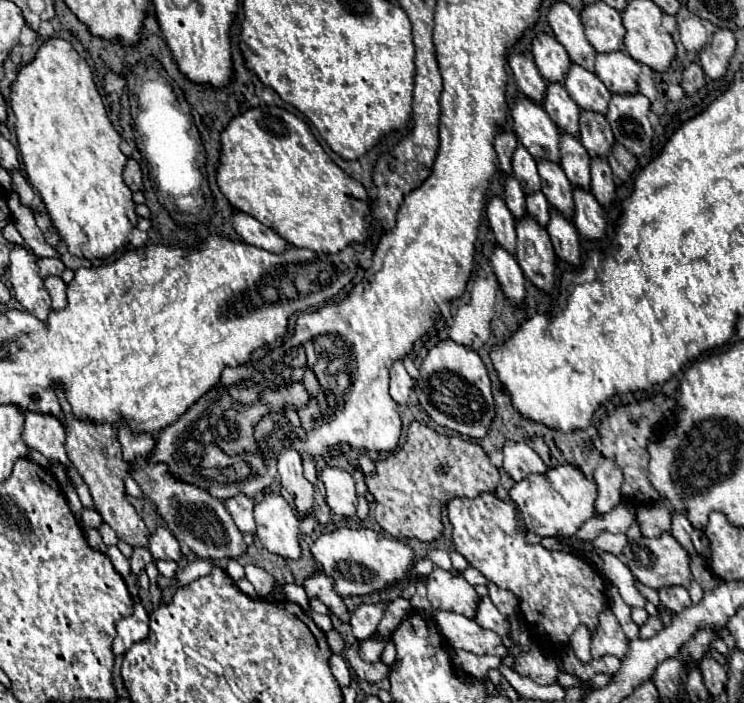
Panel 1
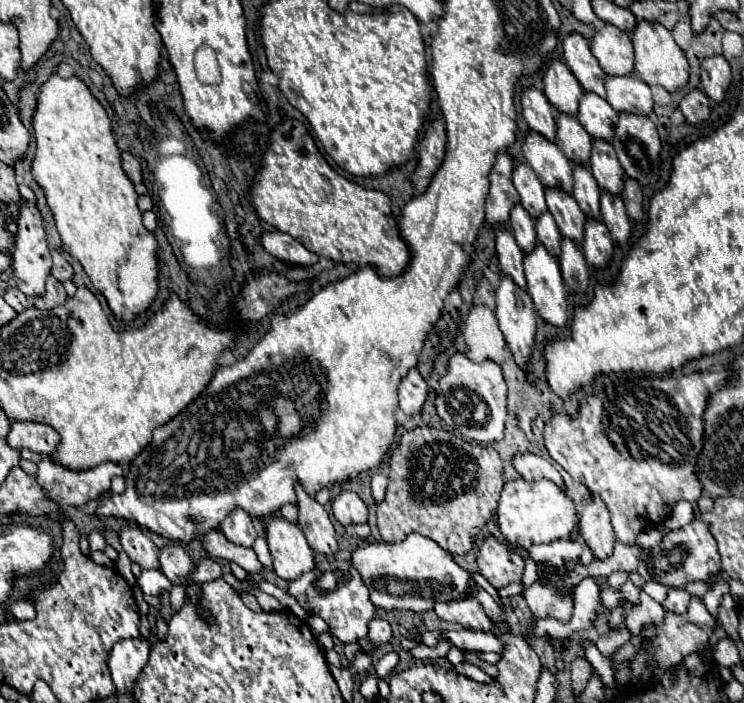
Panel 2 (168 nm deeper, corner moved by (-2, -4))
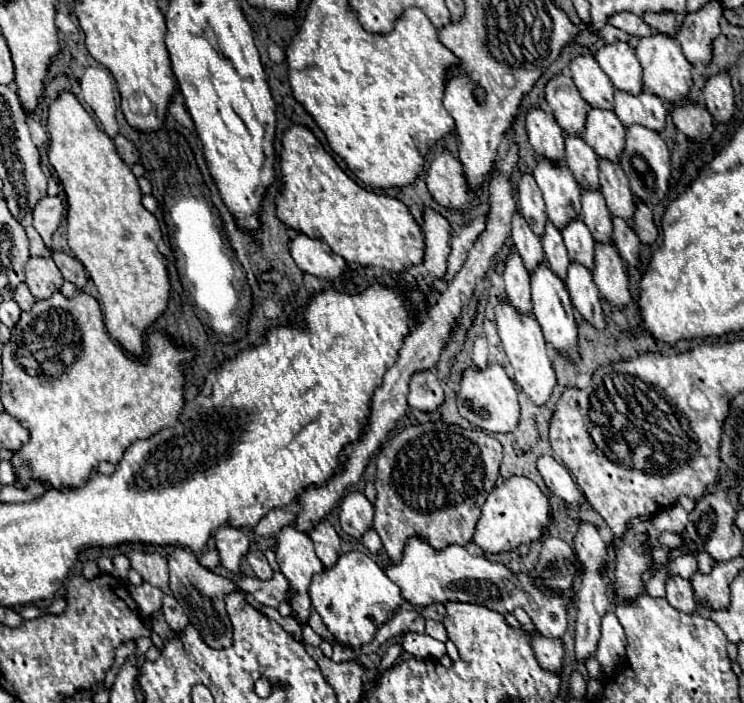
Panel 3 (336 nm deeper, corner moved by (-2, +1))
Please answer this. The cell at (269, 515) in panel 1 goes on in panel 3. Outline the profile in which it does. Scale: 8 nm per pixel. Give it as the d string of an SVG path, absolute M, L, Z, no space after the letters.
M293 525L281 529L277 537L277 561L291 585L291 605L299 621L307 621L307 607L311 605L309 585L311 577L323 573L321 559L315 555L313 541L305 533L297 533Z

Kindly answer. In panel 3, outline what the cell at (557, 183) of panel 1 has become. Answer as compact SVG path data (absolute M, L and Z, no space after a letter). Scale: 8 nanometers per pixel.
M581 219L571 221L563 231L565 247L569 251L569 259L573 263L581 263L589 271L593 271L593 257L595 257L595 241Z

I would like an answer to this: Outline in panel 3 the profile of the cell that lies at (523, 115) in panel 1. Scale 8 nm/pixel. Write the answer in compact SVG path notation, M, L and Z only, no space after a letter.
M545 159L537 161L537 167L533 171L533 177L543 193L545 205L547 205L547 215L549 221L561 231L565 225L569 225L571 221L575 221L581 215L581 189L573 177L573 173L565 167L565 165L551 165Z

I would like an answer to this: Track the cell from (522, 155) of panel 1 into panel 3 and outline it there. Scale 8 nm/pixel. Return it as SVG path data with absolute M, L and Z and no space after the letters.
M527 173L519 179L517 183L519 191L519 211L529 223L531 231L541 237L545 233L545 223L547 223L547 213L545 213L545 201L541 197L541 189L537 187L535 179Z

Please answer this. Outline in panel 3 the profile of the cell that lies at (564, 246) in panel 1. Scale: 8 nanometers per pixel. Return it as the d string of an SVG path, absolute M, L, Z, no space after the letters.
M571 263L567 273L567 291L571 295L571 301L575 309L581 313L581 317L591 323L595 329L603 331L607 327L605 313L601 309L601 295L597 285L593 283L593 275L579 263Z

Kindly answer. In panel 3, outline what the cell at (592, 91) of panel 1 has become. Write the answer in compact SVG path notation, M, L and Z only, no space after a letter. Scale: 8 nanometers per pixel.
M591 109L583 141L599 155L599 159L619 161L625 147L625 127L613 111Z

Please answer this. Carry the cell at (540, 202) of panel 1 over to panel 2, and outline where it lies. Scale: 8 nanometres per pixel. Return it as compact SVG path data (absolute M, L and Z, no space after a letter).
M543 212L543 214L535 220L535 228L537 228L537 240L539 240L553 256L557 256L559 242L561 242L561 234L559 234L559 228L557 228L551 212Z

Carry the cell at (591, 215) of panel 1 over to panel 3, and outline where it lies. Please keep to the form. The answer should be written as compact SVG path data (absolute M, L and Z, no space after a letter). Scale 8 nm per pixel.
M611 243L595 247L593 279L605 301L617 309L623 309L631 303L629 277L625 271L627 267Z

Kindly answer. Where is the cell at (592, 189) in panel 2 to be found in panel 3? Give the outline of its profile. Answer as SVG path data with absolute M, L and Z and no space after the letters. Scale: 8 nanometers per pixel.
M583 191L581 201L583 201L581 219L589 227L593 239L597 243L611 243L613 241L613 223L611 223L611 213L609 213L601 193Z

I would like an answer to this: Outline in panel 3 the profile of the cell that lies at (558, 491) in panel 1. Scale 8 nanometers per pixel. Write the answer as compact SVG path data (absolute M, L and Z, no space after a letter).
M511 477L495 485L489 499L481 507L481 517L475 525L473 541L485 555L515 551L519 545L527 545L531 541L541 539L541 527L549 521L549 499L541 493L541 489L527 477Z

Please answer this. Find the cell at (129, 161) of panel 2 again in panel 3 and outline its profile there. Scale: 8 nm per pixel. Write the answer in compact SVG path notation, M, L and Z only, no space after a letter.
M115 135L113 141L115 141L115 145L117 145L119 157L121 157L127 165L133 165L133 163L139 161L139 151L135 149L135 145L133 145L129 139L125 139L123 135Z

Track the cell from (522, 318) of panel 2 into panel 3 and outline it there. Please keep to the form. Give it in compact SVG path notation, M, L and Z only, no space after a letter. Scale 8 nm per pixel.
M499 303L495 307L495 317L497 317L497 331L503 343L503 349L509 357L509 363L515 369L515 383L527 393L527 397L537 405L543 407L549 401L549 395L555 387L555 373L553 373L553 365L551 359L547 355L547 345L545 345L545 337L541 333L541 327L537 325L537 321L533 317L521 317L513 305Z

